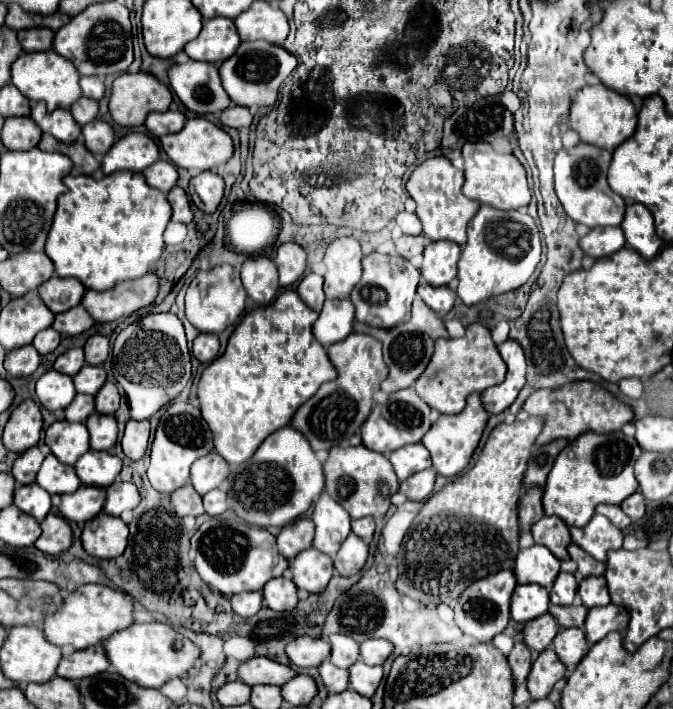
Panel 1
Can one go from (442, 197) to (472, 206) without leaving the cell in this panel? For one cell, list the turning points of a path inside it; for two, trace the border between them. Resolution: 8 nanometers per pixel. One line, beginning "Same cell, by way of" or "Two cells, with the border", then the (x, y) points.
Same cell, by way of (446, 211)

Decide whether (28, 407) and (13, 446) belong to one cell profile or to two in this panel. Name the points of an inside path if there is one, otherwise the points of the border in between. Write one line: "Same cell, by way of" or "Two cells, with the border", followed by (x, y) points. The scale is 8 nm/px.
Same cell, by way of (20, 427)

